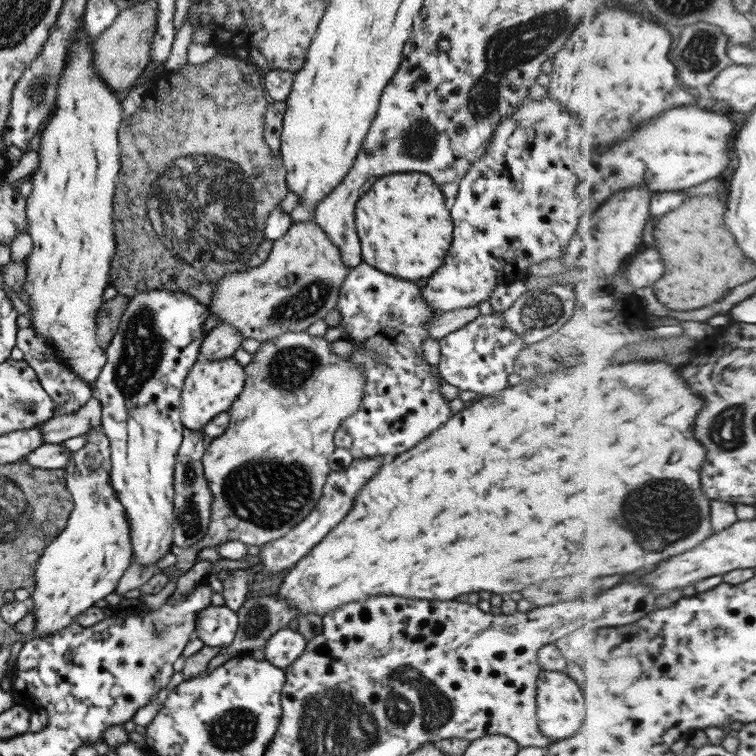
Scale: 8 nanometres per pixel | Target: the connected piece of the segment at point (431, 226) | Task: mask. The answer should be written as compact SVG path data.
M399 172L378 177L371 188L356 200L355 230L361 244L362 262L375 270L400 278L416 281L426 279L441 266L452 241L452 218L443 203L440 185L428 174Z

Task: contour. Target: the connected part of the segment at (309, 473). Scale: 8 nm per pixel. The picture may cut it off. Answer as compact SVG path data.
M306 330L301 332L283 332L278 337L261 343L256 352L252 354L251 360L243 367L245 380L241 392L227 410L229 415L227 428L217 438L211 440L207 448L205 448L205 453L201 456L203 478L207 482L207 490L209 490L212 499L207 534L199 541L201 548L216 547L217 544L227 541L239 541L247 546L251 544L251 546L259 547L266 544L266 542L277 540L291 530L293 526L301 522L303 518L306 518L321 497L325 480L330 473L327 458L336 447L334 445L335 431L341 422L354 412L357 412L362 403L364 384L366 383L364 372L346 358L343 358L343 356L331 352L329 344L330 342L323 337L311 336Z

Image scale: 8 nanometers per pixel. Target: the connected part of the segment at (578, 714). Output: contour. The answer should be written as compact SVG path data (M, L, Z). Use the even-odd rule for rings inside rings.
M539 671L535 681L535 710L537 726L549 740L571 738L582 724L582 691L570 671Z

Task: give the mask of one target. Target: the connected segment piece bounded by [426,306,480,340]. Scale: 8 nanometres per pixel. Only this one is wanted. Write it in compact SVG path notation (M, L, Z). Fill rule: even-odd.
M477 306L469 308L457 308L457 310L442 311L432 316L432 319L426 324L428 337L438 340L443 338L451 331L463 328L468 322L479 316Z

